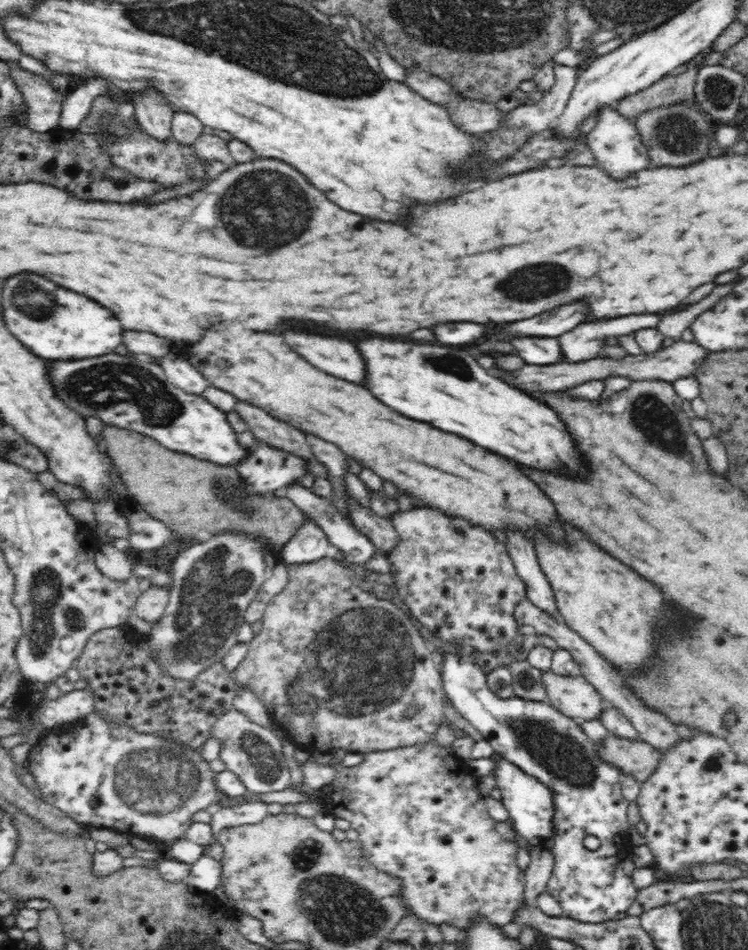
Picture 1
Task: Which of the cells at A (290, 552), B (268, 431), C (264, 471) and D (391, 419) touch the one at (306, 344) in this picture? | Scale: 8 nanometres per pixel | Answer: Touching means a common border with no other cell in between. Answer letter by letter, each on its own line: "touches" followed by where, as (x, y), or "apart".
A: apart
B: apart
C: apart
D: touches (314, 365)

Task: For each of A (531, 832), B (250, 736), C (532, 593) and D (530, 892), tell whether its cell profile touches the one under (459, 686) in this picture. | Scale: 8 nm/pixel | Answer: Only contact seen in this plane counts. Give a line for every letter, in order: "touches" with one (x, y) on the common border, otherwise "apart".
A: touches (541, 783)
B: apart
C: apart
D: touches (553, 866)

